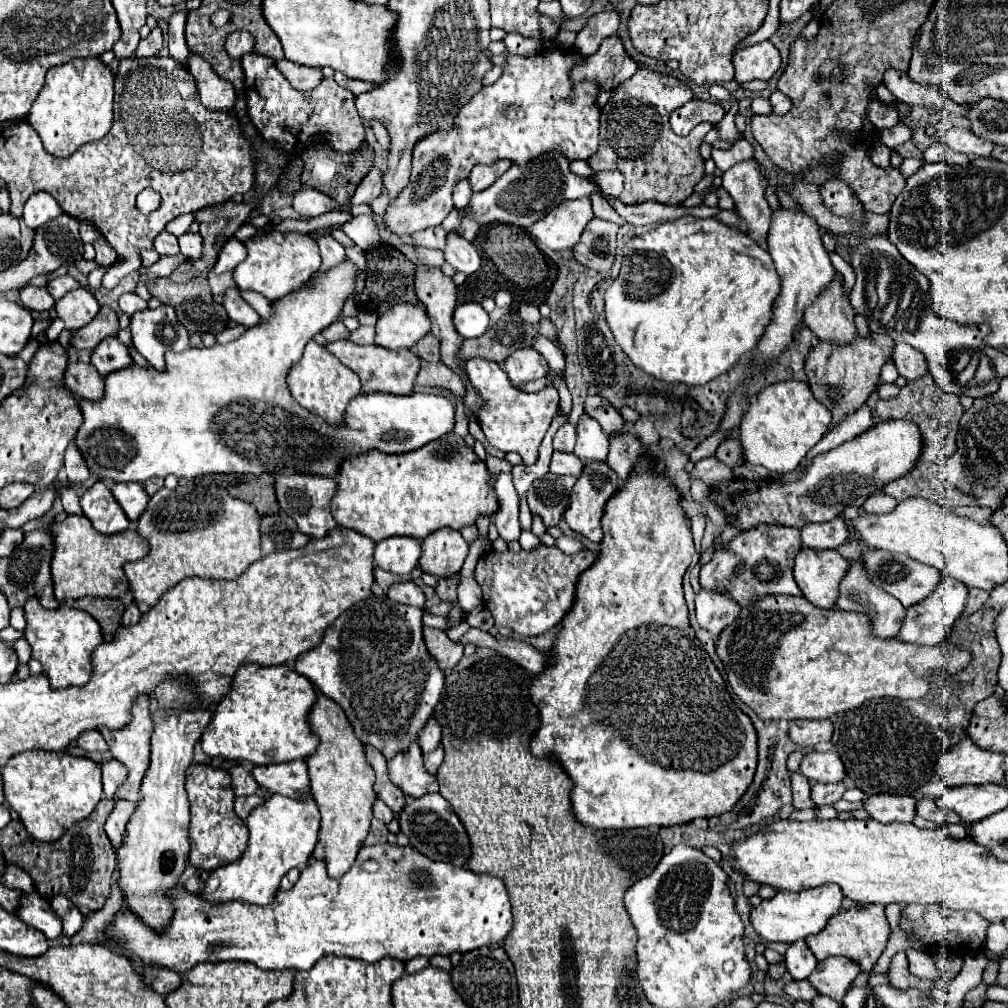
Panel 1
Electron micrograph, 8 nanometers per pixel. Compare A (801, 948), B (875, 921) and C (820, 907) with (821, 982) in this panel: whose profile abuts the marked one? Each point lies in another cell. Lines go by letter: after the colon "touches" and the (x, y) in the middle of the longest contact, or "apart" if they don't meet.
A: touches (813, 970)
B: touches (843, 956)
C: apart

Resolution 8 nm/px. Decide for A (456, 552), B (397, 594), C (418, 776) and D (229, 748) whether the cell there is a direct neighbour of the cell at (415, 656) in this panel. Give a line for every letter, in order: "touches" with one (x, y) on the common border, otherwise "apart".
A: apart
B: touches (401, 602)
C: touches (401, 752)
D: touches (305, 676)

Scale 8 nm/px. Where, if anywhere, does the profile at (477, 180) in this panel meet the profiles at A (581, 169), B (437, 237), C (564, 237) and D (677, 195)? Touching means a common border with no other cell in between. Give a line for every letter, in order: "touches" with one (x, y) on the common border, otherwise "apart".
A: apart
B: apart
C: apart
D: apart

